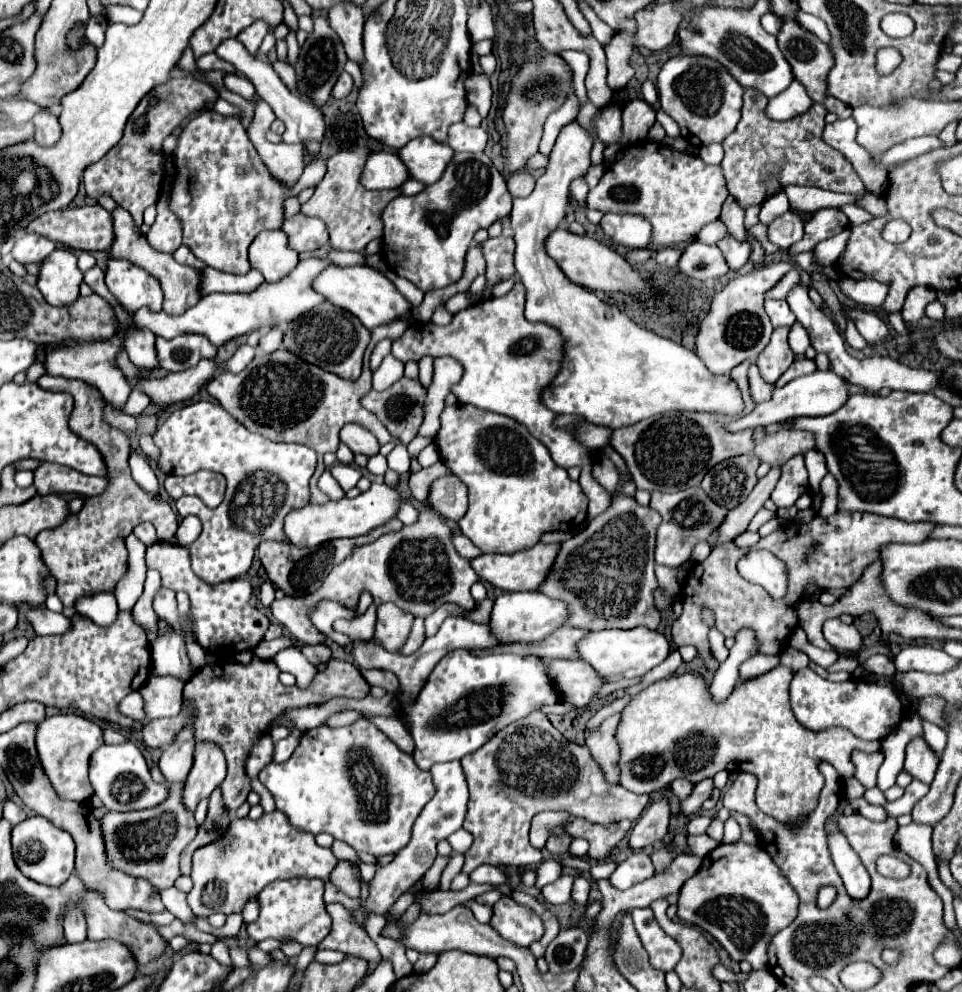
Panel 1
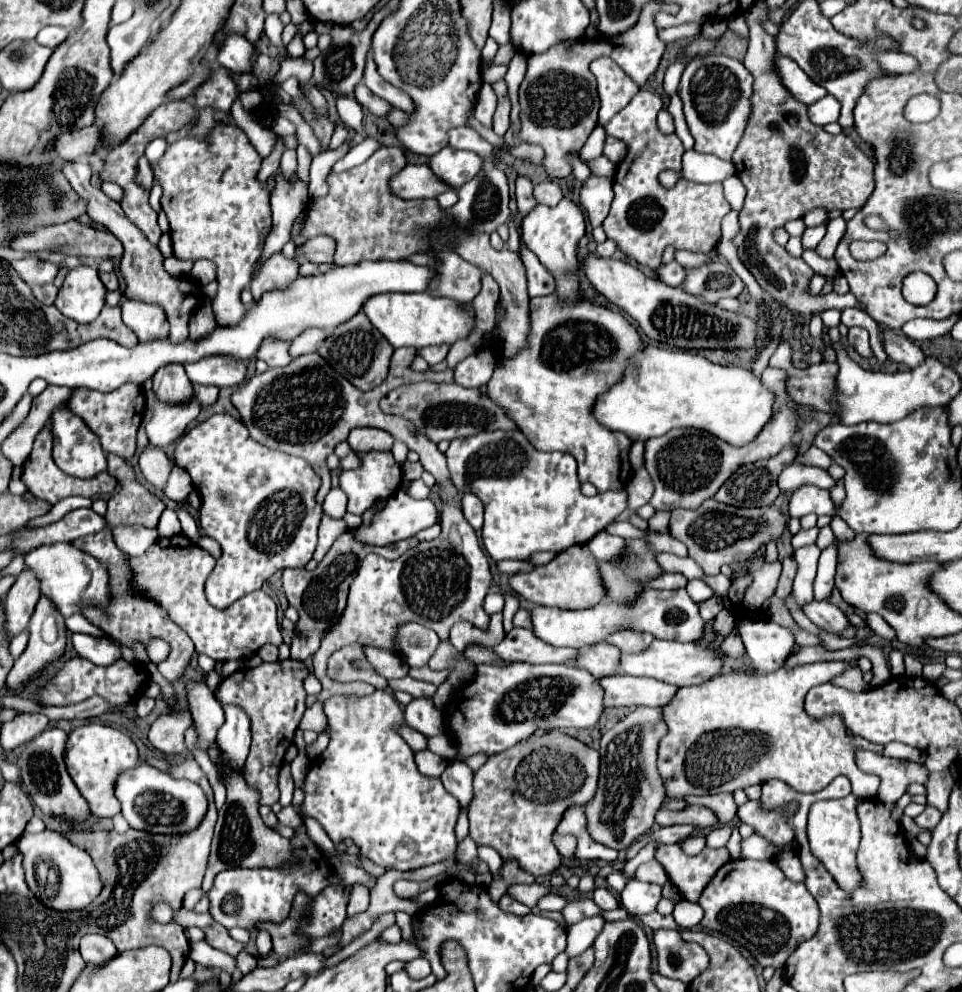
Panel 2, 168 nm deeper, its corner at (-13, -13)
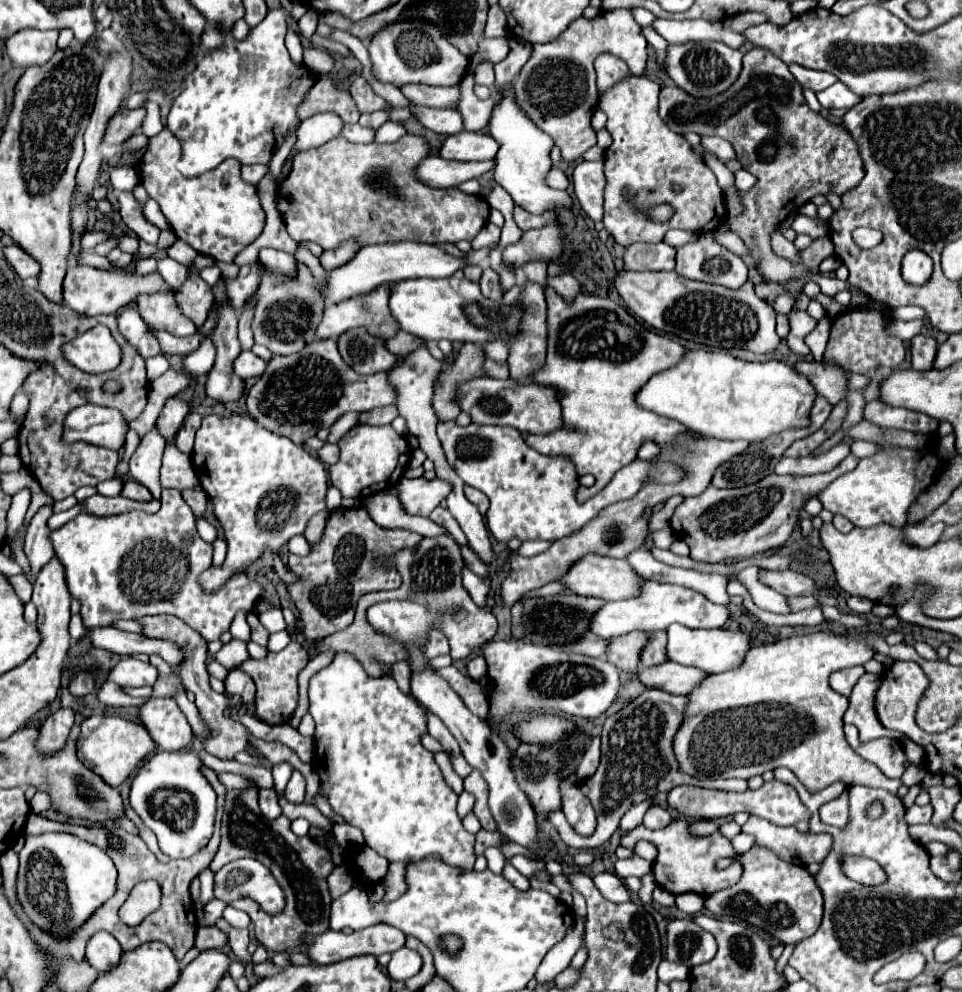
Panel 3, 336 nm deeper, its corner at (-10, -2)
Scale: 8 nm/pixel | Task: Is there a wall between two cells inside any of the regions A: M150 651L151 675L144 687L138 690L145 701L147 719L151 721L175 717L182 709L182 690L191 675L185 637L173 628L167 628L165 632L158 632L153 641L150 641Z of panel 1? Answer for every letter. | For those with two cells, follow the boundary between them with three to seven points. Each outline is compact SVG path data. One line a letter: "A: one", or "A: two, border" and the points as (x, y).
A: two, border (151, 675), (174, 675), (185, 681)

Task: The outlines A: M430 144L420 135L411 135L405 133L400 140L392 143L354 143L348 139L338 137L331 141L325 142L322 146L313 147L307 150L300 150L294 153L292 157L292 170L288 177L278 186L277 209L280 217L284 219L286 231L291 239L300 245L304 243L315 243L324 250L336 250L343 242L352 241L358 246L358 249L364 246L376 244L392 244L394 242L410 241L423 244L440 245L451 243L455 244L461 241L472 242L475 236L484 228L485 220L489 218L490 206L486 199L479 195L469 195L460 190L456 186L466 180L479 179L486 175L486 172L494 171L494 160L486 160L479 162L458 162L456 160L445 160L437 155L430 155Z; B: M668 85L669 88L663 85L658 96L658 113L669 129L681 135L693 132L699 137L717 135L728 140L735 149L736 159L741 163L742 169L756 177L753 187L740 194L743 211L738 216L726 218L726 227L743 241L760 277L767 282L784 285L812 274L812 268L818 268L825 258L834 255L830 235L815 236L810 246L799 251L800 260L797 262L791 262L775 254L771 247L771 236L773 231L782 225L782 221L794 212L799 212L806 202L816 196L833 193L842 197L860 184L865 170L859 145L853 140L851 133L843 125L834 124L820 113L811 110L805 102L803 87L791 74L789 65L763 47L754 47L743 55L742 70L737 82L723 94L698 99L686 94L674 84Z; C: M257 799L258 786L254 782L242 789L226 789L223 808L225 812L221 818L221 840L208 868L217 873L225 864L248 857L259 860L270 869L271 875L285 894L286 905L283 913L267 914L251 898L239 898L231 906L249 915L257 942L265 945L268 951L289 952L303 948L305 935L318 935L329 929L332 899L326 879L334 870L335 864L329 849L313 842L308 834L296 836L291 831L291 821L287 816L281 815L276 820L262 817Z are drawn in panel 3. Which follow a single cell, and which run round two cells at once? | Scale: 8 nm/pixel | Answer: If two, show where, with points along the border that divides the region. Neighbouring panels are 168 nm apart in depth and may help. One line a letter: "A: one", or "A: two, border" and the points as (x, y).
A: two, border (429, 155), (427, 154), (414, 167), (414, 175), (421, 182), (431, 187), (455, 187)
B: one
C: one

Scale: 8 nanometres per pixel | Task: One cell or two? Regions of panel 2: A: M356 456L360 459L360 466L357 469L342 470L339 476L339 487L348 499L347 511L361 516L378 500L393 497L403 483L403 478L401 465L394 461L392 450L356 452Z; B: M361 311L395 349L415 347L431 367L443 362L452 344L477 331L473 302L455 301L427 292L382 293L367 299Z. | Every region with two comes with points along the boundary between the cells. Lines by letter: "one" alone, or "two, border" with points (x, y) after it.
A: one
B: two, border (449, 346), (447, 344), (430, 344), (417, 350)

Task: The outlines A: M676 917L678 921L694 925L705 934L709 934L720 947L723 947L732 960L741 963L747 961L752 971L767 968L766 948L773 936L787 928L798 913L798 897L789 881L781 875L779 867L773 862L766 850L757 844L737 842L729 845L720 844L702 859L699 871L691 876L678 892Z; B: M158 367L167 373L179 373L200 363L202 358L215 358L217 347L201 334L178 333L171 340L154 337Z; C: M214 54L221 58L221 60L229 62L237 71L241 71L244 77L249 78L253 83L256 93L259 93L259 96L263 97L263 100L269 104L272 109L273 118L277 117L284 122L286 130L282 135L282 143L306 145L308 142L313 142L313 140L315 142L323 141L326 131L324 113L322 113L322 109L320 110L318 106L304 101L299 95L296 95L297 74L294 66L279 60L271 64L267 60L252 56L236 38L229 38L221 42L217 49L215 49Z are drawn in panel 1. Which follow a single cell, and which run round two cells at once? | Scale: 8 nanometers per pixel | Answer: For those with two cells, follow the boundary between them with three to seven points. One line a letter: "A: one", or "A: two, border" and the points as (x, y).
A: one
B: one
C: two, border (272, 64), (271, 66), (275, 73), (295, 94)

